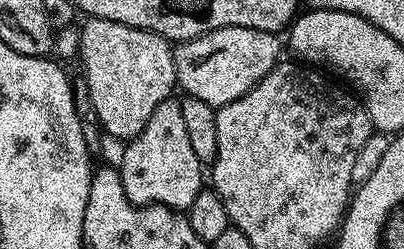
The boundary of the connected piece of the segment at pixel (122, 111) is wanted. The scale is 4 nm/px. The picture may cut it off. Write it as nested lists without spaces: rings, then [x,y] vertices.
[[[93,18],[85,21],[80,31],[80,65],[81,75],[88,82],[88,94],[92,106],[96,110],[96,118],[101,131],[107,136],[114,136],[121,142],[129,142],[148,126],[148,118],[152,118],[152,110],[160,106],[160,102],[171,99],[175,95],[178,79],[174,69],[174,48],[170,41],[156,33],[145,32],[120,22],[108,22]]]

